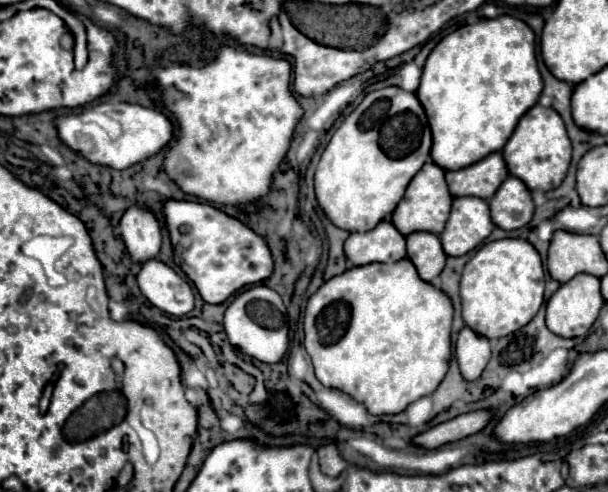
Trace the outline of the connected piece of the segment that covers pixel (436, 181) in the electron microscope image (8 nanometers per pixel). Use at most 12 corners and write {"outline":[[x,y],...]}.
{"outline":[[428,161],[410,181],[392,223],[402,235],[444,231],[452,195]]}

